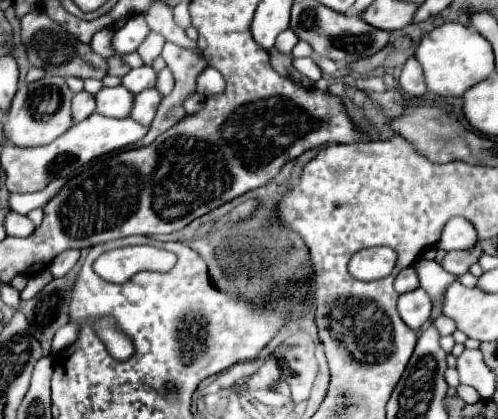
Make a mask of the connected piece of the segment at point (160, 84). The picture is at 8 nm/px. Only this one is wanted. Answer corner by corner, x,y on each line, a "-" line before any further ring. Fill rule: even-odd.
161,69
159,71
159,77
157,77
157,89
163,93
163,97
167,97
171,91
173,91
173,83
175,83
175,79
173,79
173,73
171,73
171,69

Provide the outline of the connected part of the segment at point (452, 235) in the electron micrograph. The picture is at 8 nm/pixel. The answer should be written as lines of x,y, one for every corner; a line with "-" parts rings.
453,217
447,221
443,235
435,247
443,251
469,251
475,247
475,243
477,243
475,227
471,227
471,223
467,223
467,219
463,217

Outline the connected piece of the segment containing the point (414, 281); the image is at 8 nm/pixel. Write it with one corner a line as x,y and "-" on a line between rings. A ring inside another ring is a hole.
415,267
403,269
403,271
397,275
397,279
395,279
395,289
397,289
399,293
409,293
409,291
413,291
413,289
417,289
417,287
419,287
419,279
417,279
417,275
415,275

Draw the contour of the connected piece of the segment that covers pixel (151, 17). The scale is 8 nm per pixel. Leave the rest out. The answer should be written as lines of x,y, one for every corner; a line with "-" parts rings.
155,3
153,7
147,9
145,13
145,19
149,23
149,27
157,33
161,33
167,41
175,43
175,45
181,45
181,47
187,47
187,49
193,49
199,53
199,47
195,41
191,41
185,31
173,21
173,9
165,3

